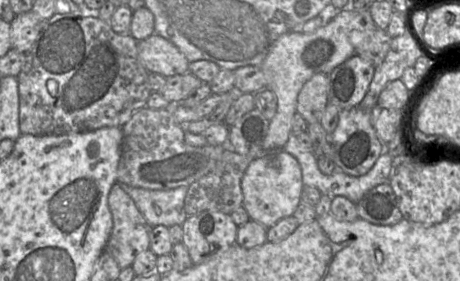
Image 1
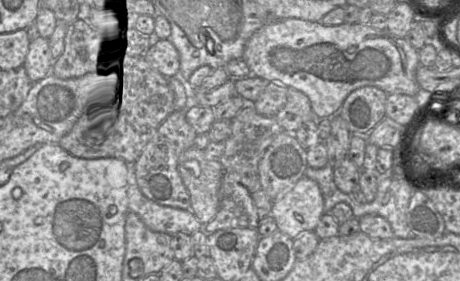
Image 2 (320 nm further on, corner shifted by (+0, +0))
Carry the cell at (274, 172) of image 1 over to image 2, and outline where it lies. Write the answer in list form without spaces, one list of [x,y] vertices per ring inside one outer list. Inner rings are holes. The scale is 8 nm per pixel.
[[[302,177],[295,186],[278,199],[272,201],[270,215],[274,218],[277,231],[294,239],[306,231],[314,231],[324,214],[323,197],[318,184],[307,177]]]

